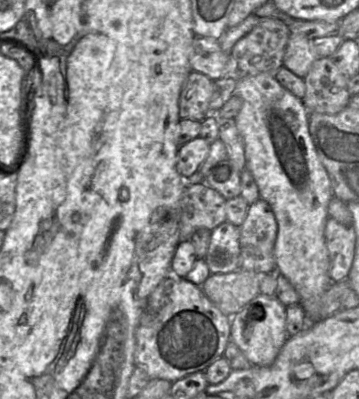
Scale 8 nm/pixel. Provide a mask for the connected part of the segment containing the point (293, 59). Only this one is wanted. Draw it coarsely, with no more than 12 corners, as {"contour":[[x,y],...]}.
{"contour":[[290,34],[283,58],[304,79],[317,57],[312,40]]}

